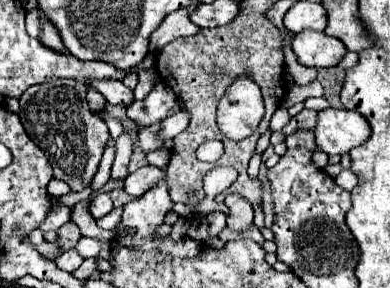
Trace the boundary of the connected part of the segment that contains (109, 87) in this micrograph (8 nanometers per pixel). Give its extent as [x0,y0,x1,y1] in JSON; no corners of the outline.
[92,79,134,107]

